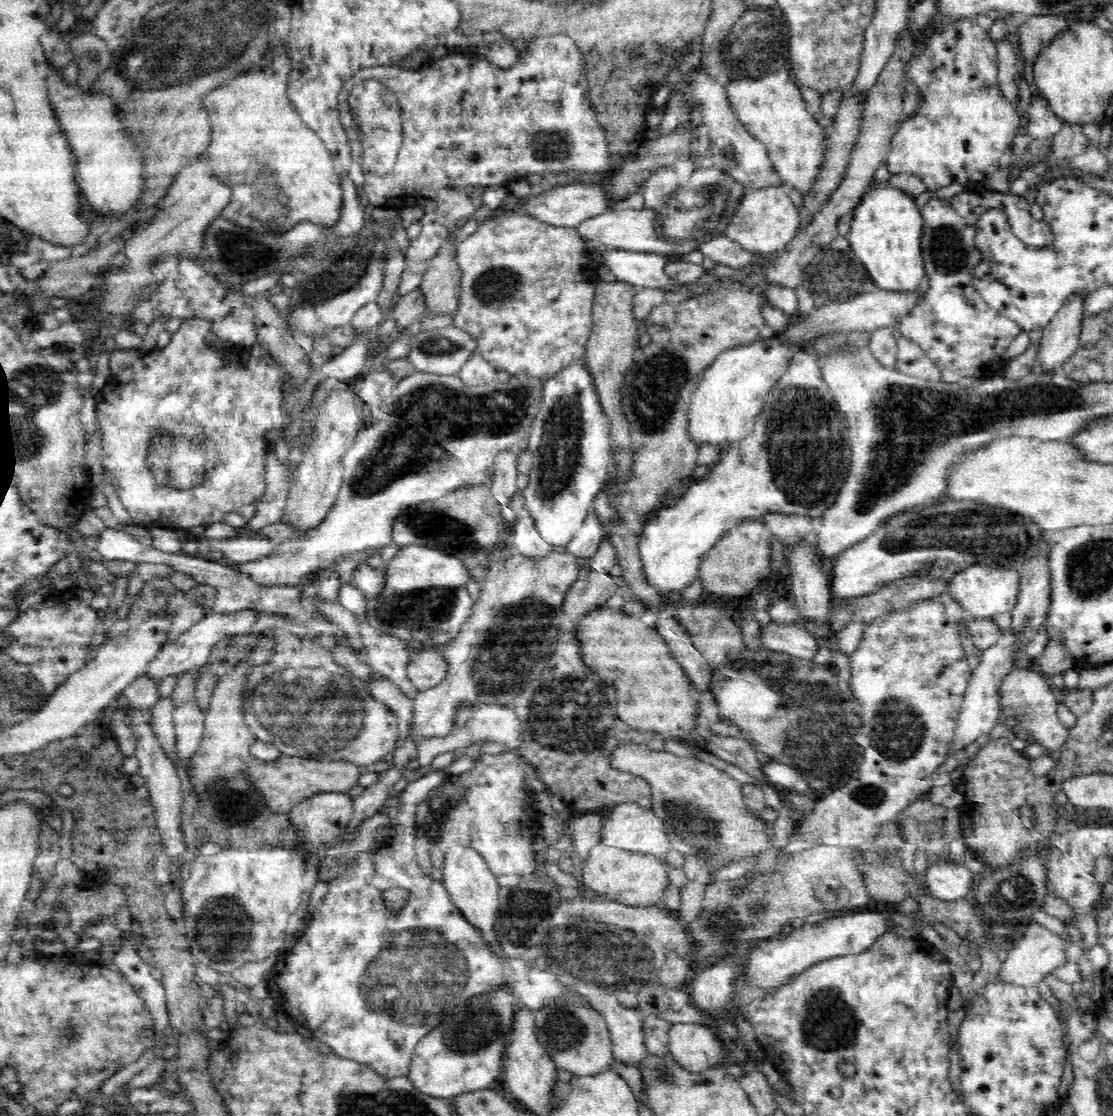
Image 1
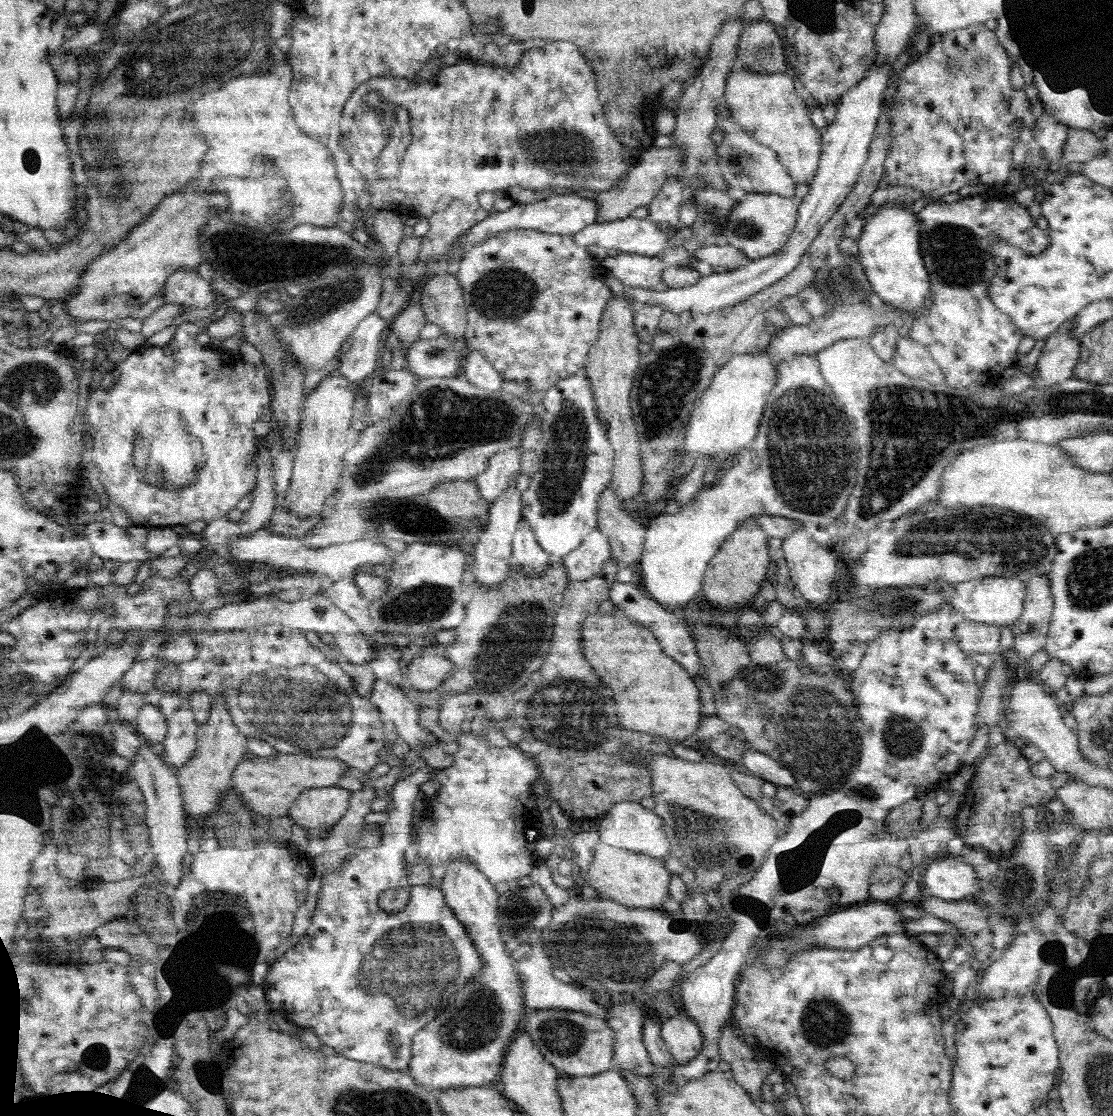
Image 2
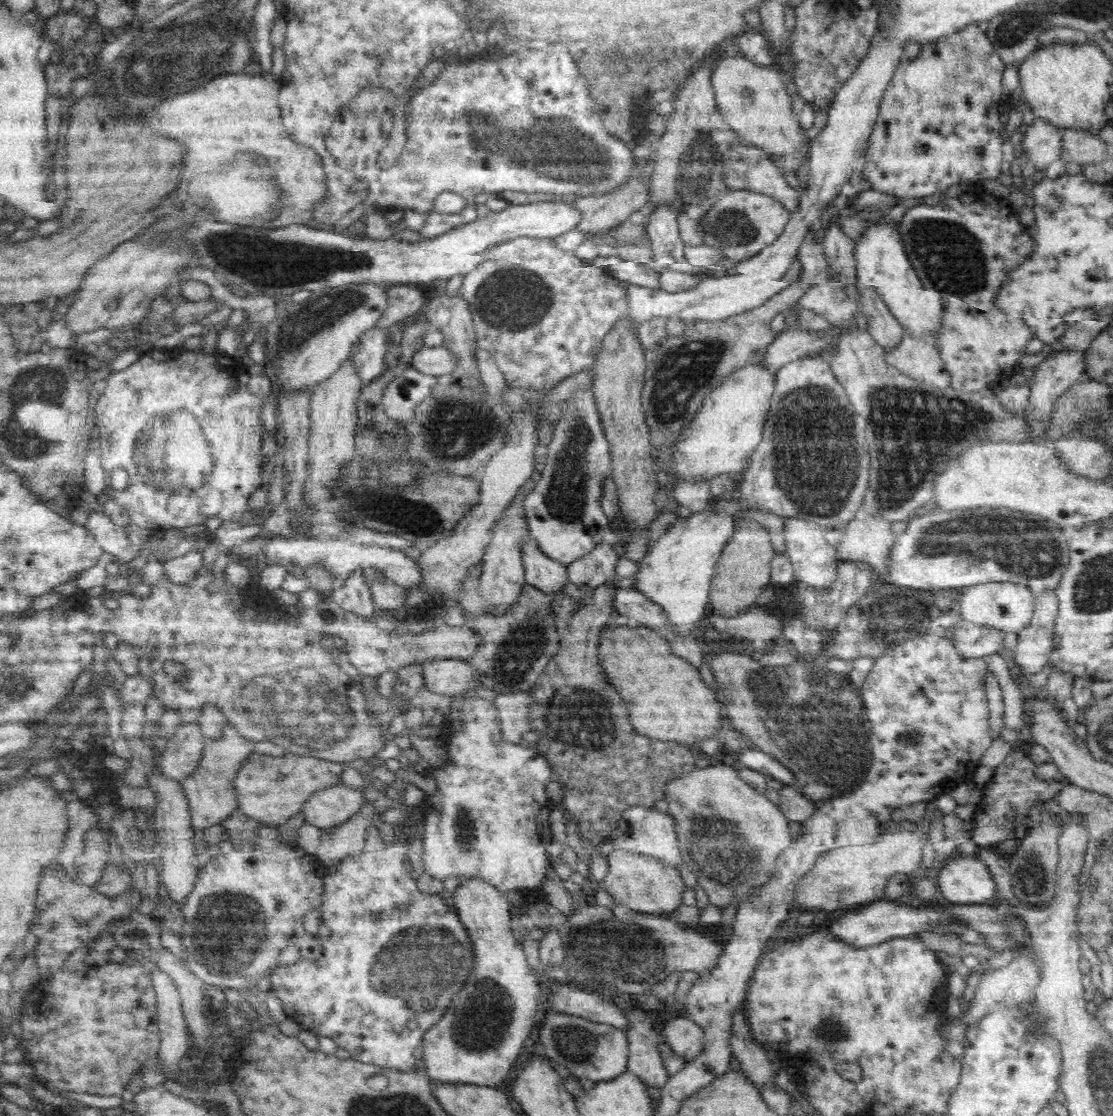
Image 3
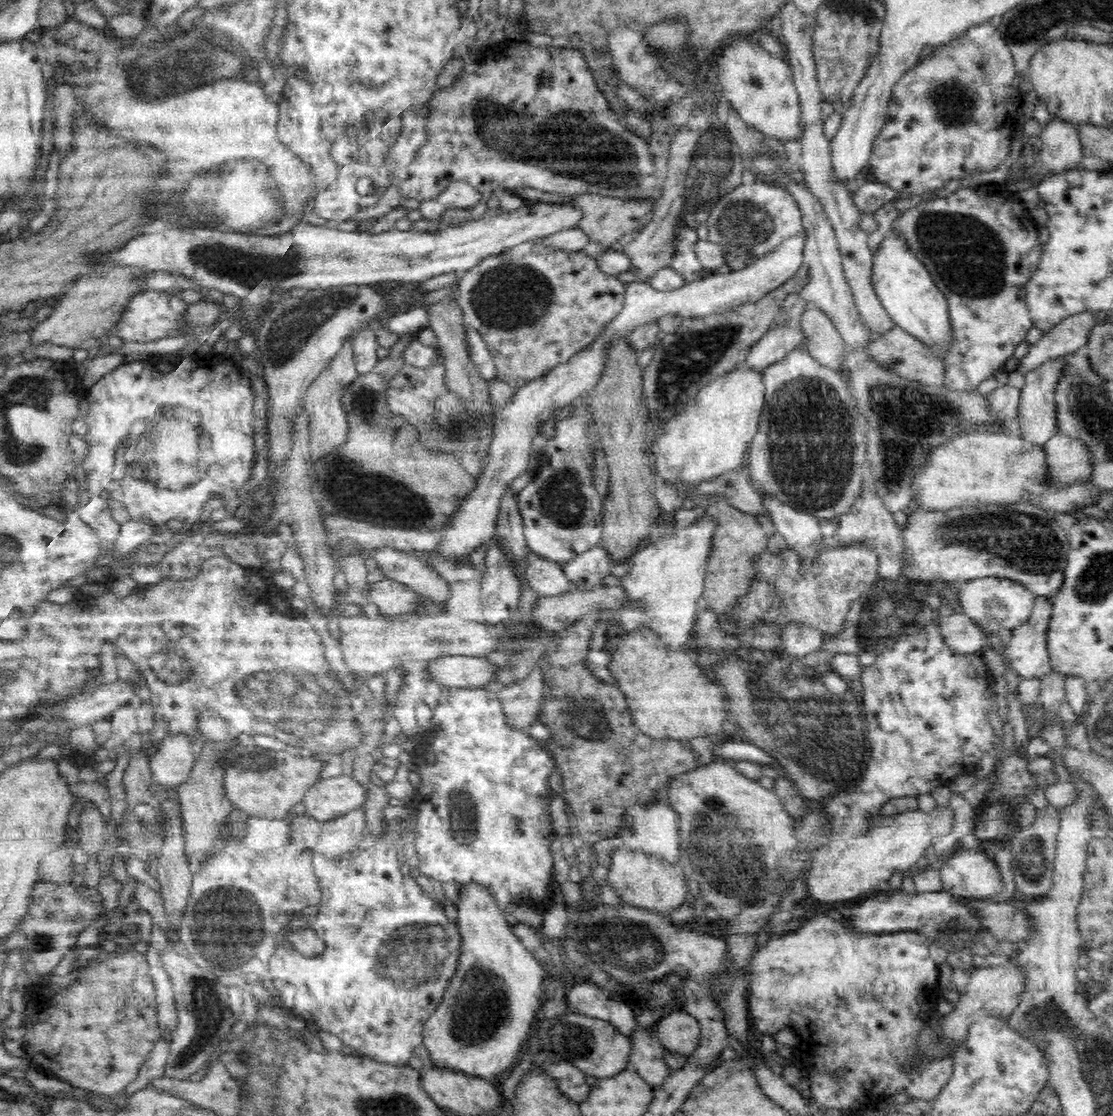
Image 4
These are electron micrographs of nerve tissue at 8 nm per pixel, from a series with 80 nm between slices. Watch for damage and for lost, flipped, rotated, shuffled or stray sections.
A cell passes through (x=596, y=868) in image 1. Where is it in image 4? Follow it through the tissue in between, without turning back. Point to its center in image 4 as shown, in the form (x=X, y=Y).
(x=641, y=880)

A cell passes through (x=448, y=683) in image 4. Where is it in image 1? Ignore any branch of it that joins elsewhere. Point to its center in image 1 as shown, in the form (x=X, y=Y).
(x=427, y=668)

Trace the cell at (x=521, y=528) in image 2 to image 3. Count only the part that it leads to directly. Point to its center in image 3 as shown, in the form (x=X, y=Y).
(x=547, y=576)

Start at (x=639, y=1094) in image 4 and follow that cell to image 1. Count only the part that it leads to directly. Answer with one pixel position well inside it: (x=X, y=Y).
(x=595, y=1115)

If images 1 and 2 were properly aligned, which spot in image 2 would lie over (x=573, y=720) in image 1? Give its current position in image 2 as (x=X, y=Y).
(x=568, y=716)

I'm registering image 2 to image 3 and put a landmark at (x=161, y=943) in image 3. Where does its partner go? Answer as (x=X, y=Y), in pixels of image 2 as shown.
(x=153, y=942)

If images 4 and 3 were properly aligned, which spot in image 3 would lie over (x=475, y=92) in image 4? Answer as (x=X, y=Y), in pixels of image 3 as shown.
(x=462, y=97)

